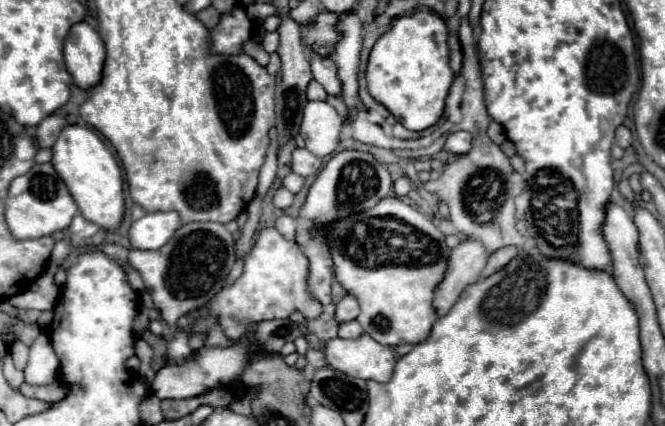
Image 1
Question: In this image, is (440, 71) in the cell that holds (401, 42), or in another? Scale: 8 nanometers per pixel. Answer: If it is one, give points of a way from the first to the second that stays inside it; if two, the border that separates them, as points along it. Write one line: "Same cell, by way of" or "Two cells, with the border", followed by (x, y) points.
Same cell, by way of (425, 47)

